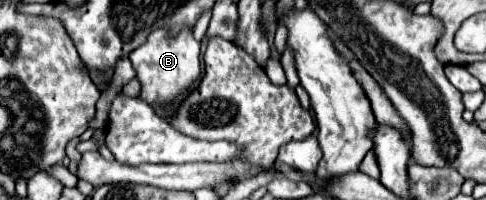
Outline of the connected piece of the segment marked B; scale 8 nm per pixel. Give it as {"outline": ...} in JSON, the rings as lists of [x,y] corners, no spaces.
{"outline":[[[165,28],[151,32],[147,42],[129,54],[129,60],[137,74],[135,78],[141,84],[139,98],[151,106],[165,108],[173,104],[181,94],[189,94],[193,90],[193,84],[201,76],[199,52],[201,44],[193,38],[189,30],[181,30],[175,38],[169,38]]]}

